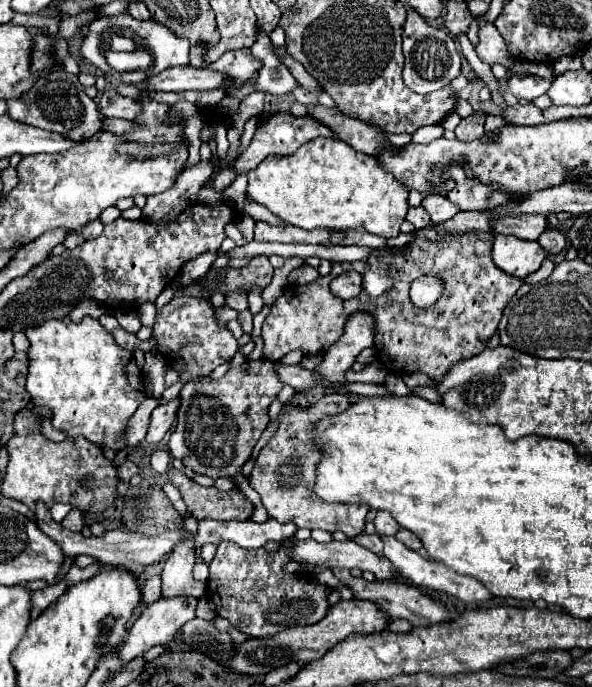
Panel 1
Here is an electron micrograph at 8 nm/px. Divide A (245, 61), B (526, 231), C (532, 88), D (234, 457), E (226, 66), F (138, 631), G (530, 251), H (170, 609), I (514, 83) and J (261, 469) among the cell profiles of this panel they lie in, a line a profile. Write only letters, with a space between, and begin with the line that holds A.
A E
B
C I
D
F H
G
J

